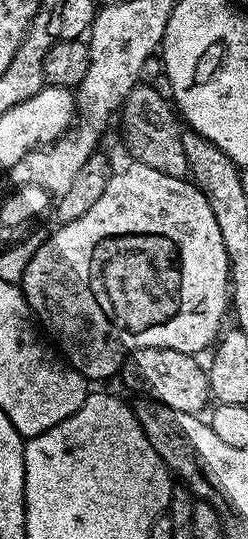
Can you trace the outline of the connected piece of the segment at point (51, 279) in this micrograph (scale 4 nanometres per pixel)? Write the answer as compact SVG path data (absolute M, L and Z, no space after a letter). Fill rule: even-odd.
M133 162L127 163L127 168L122 168L113 173L108 182L108 186L104 186L104 194L100 194L99 200L84 214L80 214L80 218L76 218L67 224L58 224L55 232L38 244L36 254L32 254L32 258L28 262L28 266L24 270L20 281L22 293L26 296L26 301L30 307L31 313L36 317L37 323L46 327L46 332L52 339L58 343L57 351L64 357L65 363L71 368L75 368L81 376L86 377L87 381L106 380L109 376L117 377L122 371L122 364L126 360L129 353L136 350L144 350L145 348L167 348L168 350L180 350L181 352L189 352L191 354L202 354L202 351L209 349L215 343L216 337L223 331L222 319L228 316L228 297L230 295L230 263L228 262L228 254L224 250L224 238L220 238L220 226L216 226L216 214L212 214L212 206L208 206L208 198L204 198L204 194L198 188L198 185L189 179L180 176L169 176L168 174L160 174L160 170L152 170L152 166L144 166Z

